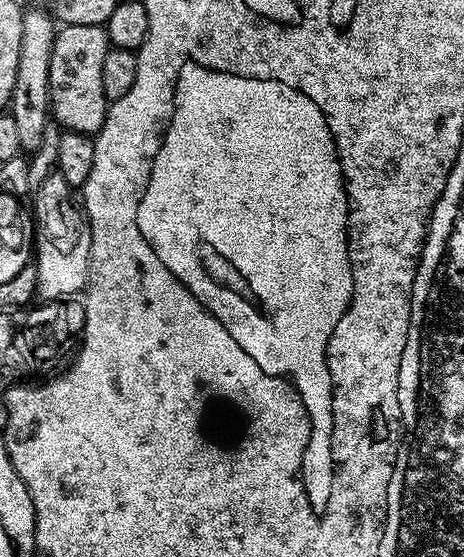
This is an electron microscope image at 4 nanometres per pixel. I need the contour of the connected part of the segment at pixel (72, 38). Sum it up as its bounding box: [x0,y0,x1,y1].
[50,25,110,135]

